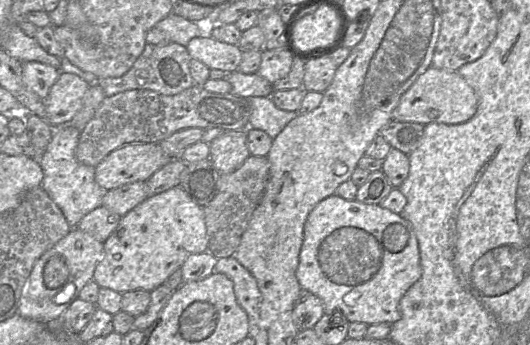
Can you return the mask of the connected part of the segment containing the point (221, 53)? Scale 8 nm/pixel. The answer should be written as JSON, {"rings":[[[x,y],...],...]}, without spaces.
{"rings":[[[205,31],[189,41],[186,46],[191,59],[205,64],[210,70],[219,69],[227,73],[237,71],[243,51],[238,45],[221,42]]]}

